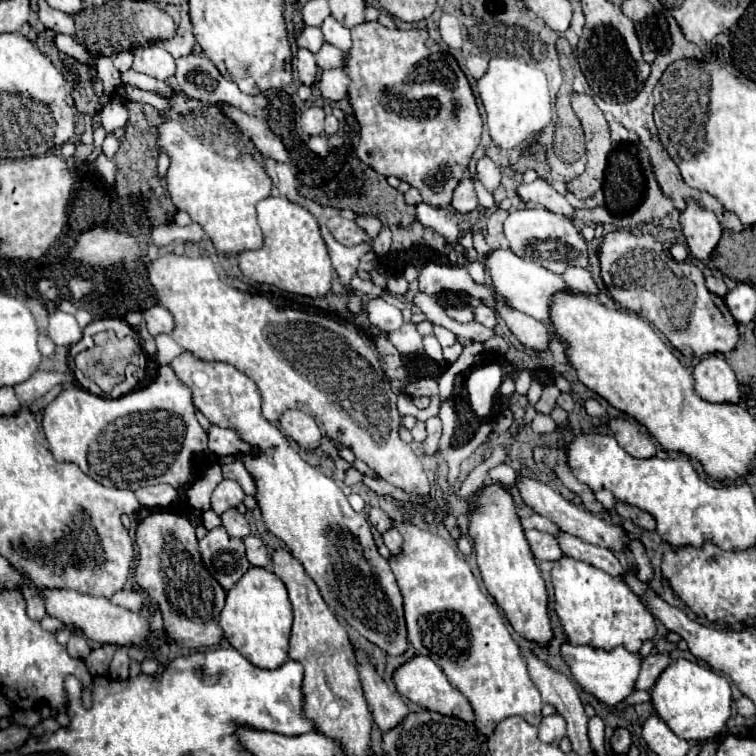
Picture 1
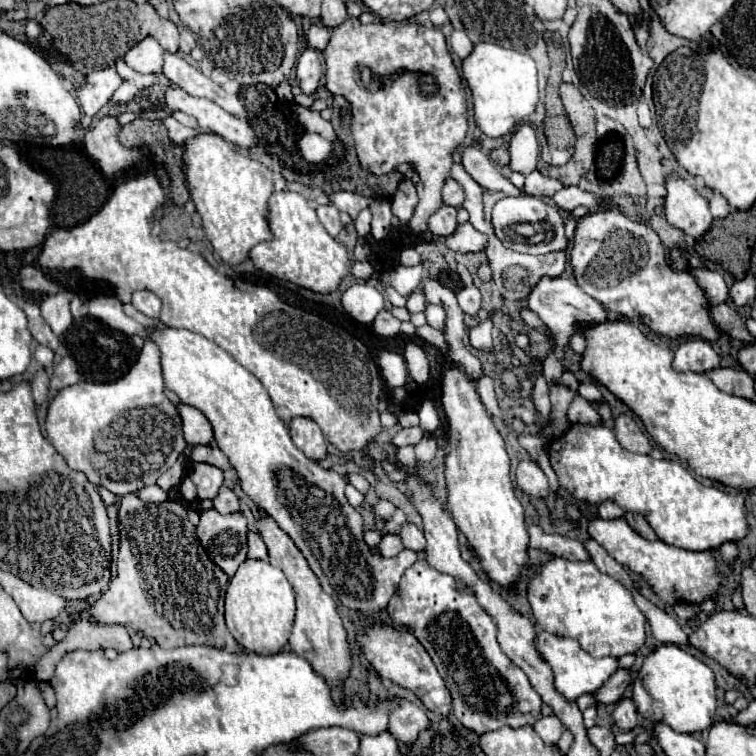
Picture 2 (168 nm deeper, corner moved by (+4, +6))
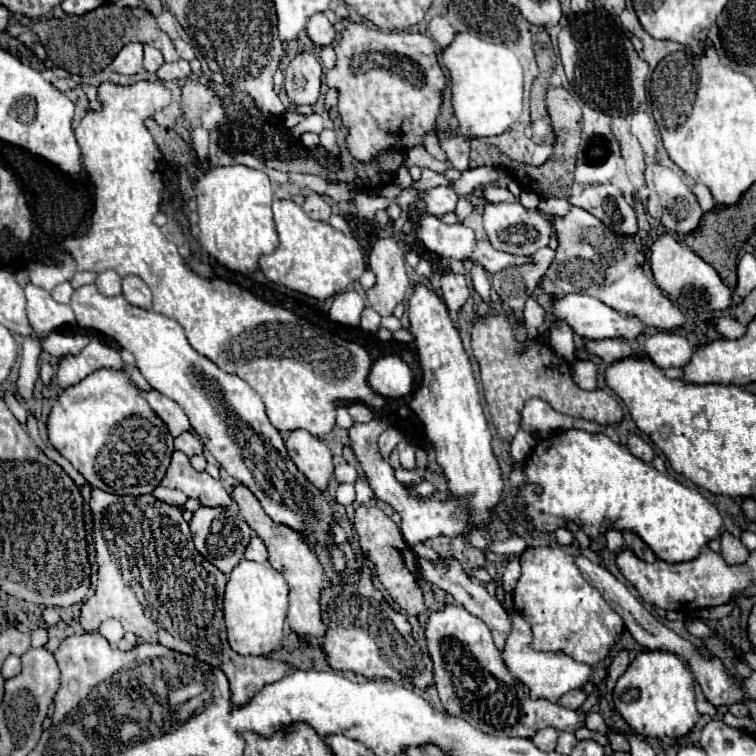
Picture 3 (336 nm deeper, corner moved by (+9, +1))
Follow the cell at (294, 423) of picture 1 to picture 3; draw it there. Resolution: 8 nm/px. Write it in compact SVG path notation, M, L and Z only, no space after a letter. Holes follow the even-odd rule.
M304 429L290 431L286 439L288 455L296 463L296 467L314 483L318 489L326 489L328 479L334 475L334 463L332 453L324 445L322 439L310 435Z

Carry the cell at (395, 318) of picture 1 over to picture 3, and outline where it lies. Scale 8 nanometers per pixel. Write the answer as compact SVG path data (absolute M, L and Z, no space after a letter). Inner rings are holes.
M344 291L344 293L336 295L328 315L336 323L342 323L348 327L358 327L364 307L366 307L366 301L358 291Z

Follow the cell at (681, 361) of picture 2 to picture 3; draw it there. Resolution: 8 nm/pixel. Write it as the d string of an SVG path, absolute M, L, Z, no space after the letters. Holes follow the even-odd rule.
M656 333L646 341L646 353L662 369L686 367L694 355L694 345L676 333Z

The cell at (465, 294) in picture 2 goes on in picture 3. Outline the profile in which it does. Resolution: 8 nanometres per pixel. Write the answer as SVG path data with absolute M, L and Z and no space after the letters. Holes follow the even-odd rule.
M454 273L442 275L440 289L442 289L442 295L444 295L444 303L450 311L460 311L462 305L466 303L466 299L470 297L468 283L462 275L454 275Z

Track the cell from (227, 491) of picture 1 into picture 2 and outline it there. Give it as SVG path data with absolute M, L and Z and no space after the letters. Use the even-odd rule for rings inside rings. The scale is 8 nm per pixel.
M193 462L189 478L195 482L199 498L215 498L217 490L223 486L223 470L211 464Z

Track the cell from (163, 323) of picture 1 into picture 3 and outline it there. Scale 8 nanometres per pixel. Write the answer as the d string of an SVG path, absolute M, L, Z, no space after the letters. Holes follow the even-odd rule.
M134 275L124 277L122 279L122 291L124 291L124 297L130 305L136 305L136 307L142 307L142 309L152 307L152 293L146 287L146 283L142 283L142 279L138 279Z

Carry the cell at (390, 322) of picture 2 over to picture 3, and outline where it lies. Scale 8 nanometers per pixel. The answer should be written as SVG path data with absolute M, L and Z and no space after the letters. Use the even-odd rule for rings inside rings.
M366 307L366 311L362 311L362 329L364 331L368 331L368 333L376 333L382 325L380 325L380 315L374 311L374 309L370 309L370 307Z

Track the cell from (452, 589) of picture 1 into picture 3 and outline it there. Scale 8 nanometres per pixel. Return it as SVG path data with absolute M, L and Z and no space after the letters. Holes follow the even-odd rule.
M444 605L432 611L424 625L428 653L434 663L434 683L442 707L482 733L496 737L534 737L538 729L554 727L574 731L584 725L584 715L548 699L532 699L530 689L518 681L506 667L500 651L494 647L490 629L484 621L470 615L462 605Z

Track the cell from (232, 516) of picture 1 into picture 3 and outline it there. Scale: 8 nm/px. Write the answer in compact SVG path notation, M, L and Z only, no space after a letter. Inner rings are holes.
M174 451L172 463L160 483L162 487L180 489L188 497L194 497L204 507L230 507L232 497L226 493L222 483L208 473L198 473L192 469L190 459L180 451Z

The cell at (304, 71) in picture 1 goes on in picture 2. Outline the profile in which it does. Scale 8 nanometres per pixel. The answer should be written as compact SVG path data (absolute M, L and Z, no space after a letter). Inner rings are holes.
M307 48L297 60L297 82L303 94L313 94L317 90L321 74L323 74L323 64L319 52Z

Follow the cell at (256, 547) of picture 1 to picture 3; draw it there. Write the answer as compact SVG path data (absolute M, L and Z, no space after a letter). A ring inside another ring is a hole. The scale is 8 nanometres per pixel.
M252 535L244 557L250 559L250 561L256 561L256 563L266 563L266 559L268 559L266 547L264 547L264 543L262 543L262 539L258 535Z

